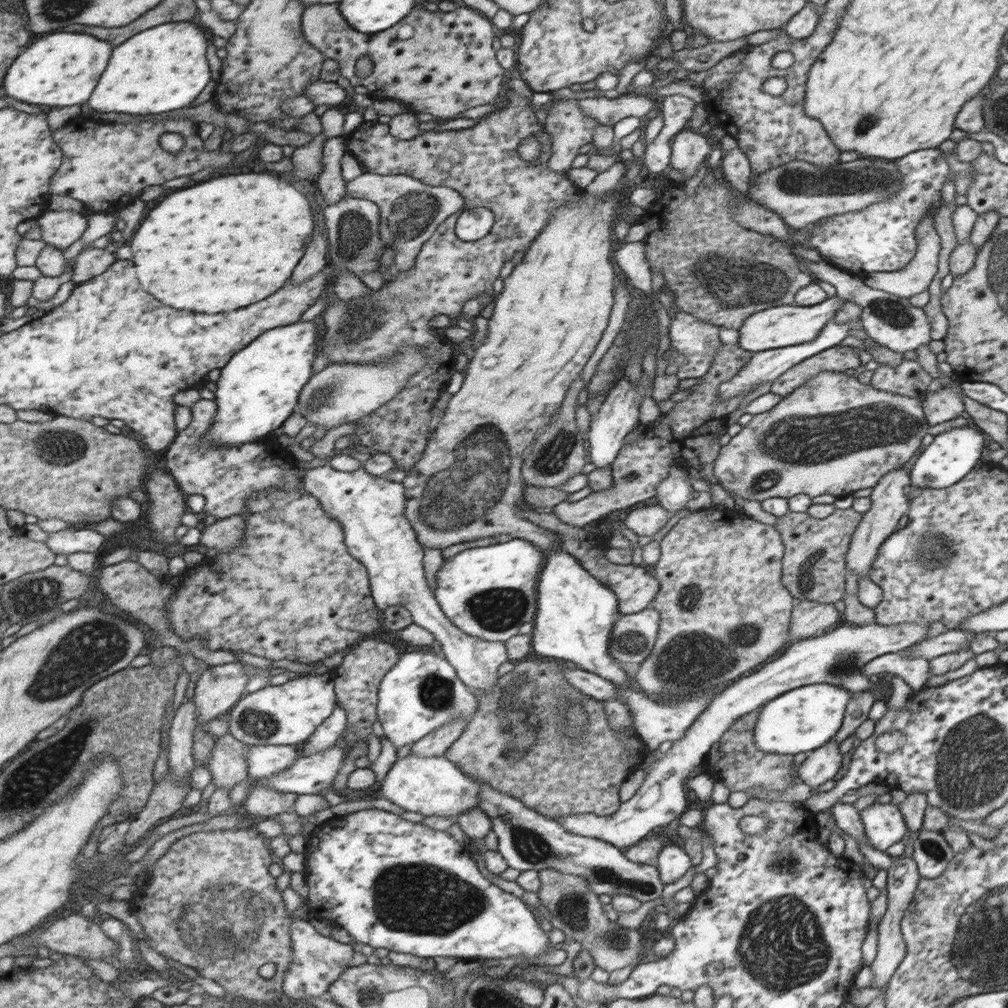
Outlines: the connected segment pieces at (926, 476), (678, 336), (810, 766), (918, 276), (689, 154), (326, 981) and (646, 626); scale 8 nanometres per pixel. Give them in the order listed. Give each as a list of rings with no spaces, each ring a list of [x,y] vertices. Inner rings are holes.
[[[954,427],[933,437],[932,442],[920,452],[908,473],[910,486],[917,488],[948,488],[961,481],[976,466],[983,450],[983,436],[976,428]]]
[[[679,310],[668,322],[669,347],[665,352],[674,350],[687,356],[687,364],[679,366],[675,376],[678,380],[703,377],[711,368],[718,346],[721,345],[720,328]]]
[[[835,741],[828,742],[808,753],[807,758],[799,765],[798,778],[813,791],[821,784],[832,780],[841,766],[841,759],[838,744]]]
[[[939,200],[930,204],[930,207],[926,210],[926,213],[922,216],[919,225],[916,226],[916,252],[912,256],[912,260],[909,261],[903,268],[894,270],[891,272],[882,273],[869,273],[865,275],[860,281],[862,281],[869,288],[886,292],[887,294],[899,297],[909,298],[914,294],[919,294],[922,290],[928,288],[931,278],[935,272],[937,272],[937,258],[939,258],[940,249],[940,236],[934,229],[934,214],[940,207],[941,202]]]
[[[686,127],[672,136],[669,168],[678,170],[687,180],[697,173],[699,164],[705,160],[709,152],[707,140],[699,136],[696,130]]]
[[[294,919],[292,922],[292,941],[294,962],[285,975],[284,992],[292,999],[311,999],[327,994],[329,987],[350,966],[355,956],[354,945],[337,942],[331,937],[323,936],[315,930],[309,920]]]
[[[652,608],[622,615],[612,629],[613,660],[625,665],[643,662],[656,641],[659,625],[660,615]],[[633,634],[641,634],[645,638],[646,645],[643,650],[641,646],[633,646]],[[629,650],[633,650],[633,654]]]

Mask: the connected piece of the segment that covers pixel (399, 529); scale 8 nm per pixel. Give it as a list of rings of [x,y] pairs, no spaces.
[[[326,463],[303,471],[302,488],[318,498],[331,519],[342,524],[349,553],[368,570],[369,587],[377,608],[404,606],[412,623],[428,630],[439,642],[441,653],[466,687],[475,694],[478,690],[490,690],[500,680],[497,668],[508,661],[507,648],[503,642],[489,642],[463,634],[446,618],[444,611],[439,610],[440,606],[437,606],[423,578],[423,552],[417,544],[416,532],[405,518],[405,487],[379,475],[367,474],[361,464],[354,471],[343,472]]]

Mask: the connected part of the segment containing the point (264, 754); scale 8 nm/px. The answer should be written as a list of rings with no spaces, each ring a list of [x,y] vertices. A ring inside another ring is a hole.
[[[250,745],[247,762],[251,779],[269,778],[291,768],[303,756],[301,749],[289,745]]]

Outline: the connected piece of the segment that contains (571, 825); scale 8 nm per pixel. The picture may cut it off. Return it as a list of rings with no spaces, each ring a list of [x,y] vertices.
[[[902,622],[894,626],[881,626],[872,623],[863,627],[842,623],[835,630],[799,640],[791,644],[776,659],[762,664],[761,668],[745,678],[738,678],[719,690],[708,702],[701,714],[689,725],[683,738],[673,742],[667,753],[659,755],[645,770],[644,779],[633,796],[621,802],[617,812],[610,815],[593,813],[545,816],[554,819],[567,832],[579,836],[597,838],[622,849],[640,841],[655,826],[666,826],[674,818],[684,813],[687,800],[683,792],[685,777],[692,775],[691,769],[700,766],[702,758],[711,745],[742,714],[764,705],[777,695],[808,684],[829,683],[854,693],[870,689],[869,681],[861,675],[861,668],[876,658],[888,653],[897,653],[909,647],[927,634],[928,625],[919,626],[912,622]]]

